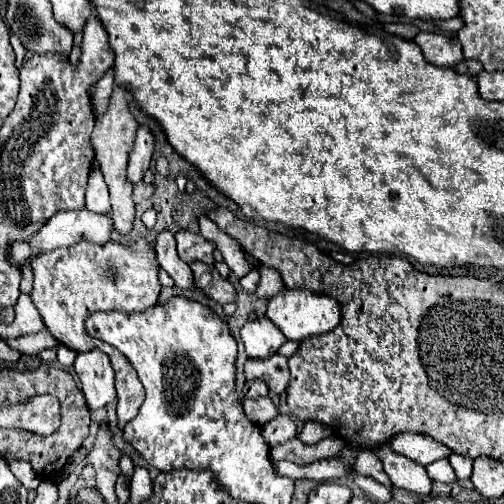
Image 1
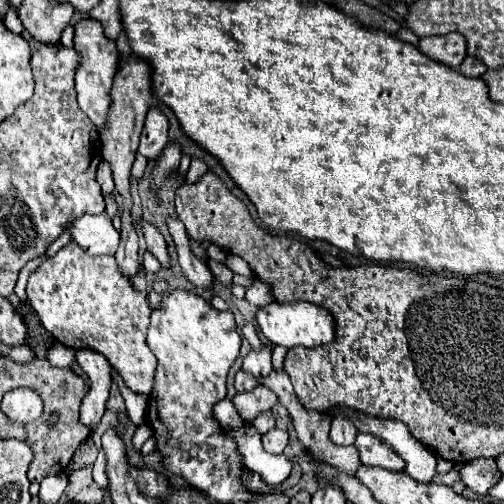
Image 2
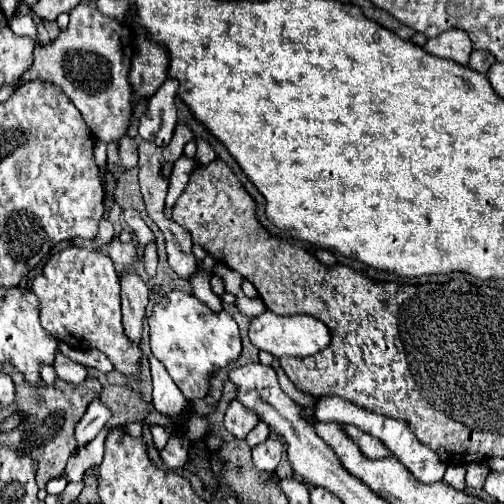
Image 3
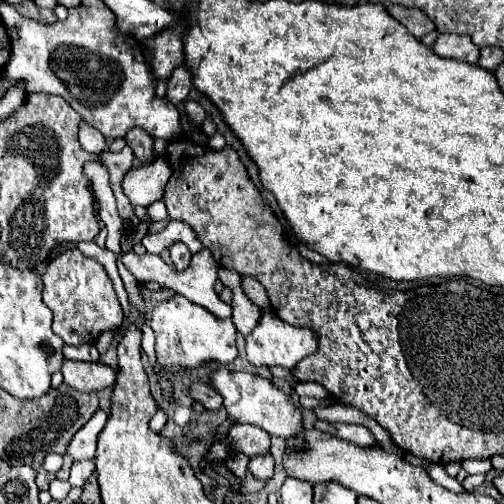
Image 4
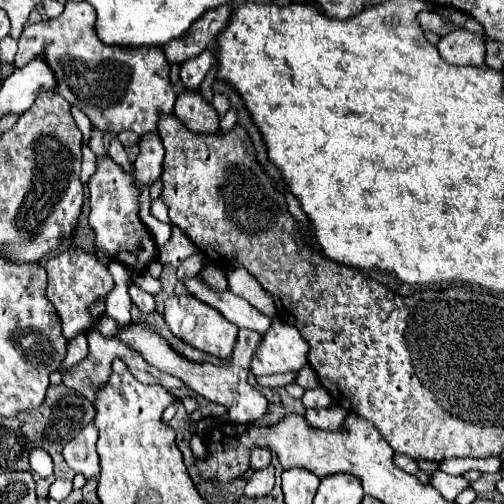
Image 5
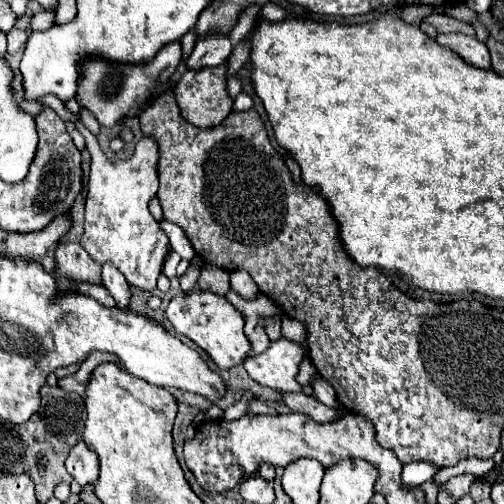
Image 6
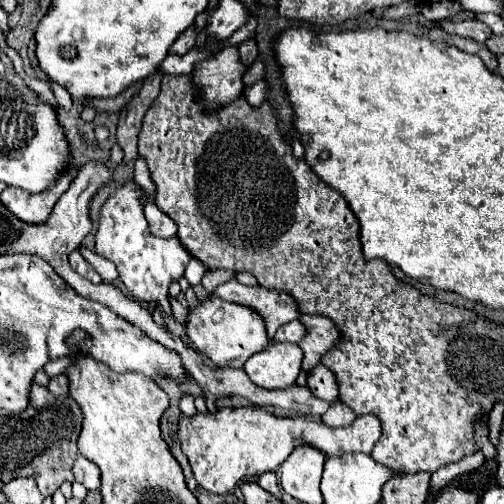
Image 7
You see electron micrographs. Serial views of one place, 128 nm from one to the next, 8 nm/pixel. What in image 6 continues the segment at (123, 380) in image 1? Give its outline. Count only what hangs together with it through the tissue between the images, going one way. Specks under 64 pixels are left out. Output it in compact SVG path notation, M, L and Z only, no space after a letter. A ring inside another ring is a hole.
M78 242L60 244L54 252L54 280L56 288L62 292L62 282L88 282L88 284L102 284L100 266L84 252Z

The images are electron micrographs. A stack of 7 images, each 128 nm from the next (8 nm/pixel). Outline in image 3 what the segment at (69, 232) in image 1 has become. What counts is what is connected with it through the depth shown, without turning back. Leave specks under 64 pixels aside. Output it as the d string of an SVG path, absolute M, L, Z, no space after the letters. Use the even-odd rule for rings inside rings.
M112 238L108 244L98 248L102 254L106 254L114 264L130 268L136 262L136 248L132 242L120 242L118 238Z

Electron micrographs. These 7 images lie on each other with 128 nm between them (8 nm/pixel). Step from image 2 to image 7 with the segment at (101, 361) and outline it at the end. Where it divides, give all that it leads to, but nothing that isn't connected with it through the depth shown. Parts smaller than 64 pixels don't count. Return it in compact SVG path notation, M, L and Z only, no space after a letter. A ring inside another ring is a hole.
M78 456L74 466L72 466L72 472L74 472L76 482L84 484L88 490L98 490L100 488L100 468L94 462L90 462L88 458Z

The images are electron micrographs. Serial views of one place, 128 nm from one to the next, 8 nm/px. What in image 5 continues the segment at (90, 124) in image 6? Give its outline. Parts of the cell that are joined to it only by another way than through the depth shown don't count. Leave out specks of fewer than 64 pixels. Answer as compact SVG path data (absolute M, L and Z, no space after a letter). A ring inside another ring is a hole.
M92 130L92 138L90 138L90 150L96 154L96 156L106 156L106 148L102 146L102 132L100 130Z

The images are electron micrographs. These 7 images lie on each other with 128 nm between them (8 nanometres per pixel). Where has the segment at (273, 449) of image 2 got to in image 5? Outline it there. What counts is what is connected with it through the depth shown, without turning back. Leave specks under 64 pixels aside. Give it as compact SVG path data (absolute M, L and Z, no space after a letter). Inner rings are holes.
M268 466L268 468L256 470L250 476L250 480L246 482L244 494L248 498L260 498L260 496L266 496L268 492L272 492L272 488L274 488L274 466Z

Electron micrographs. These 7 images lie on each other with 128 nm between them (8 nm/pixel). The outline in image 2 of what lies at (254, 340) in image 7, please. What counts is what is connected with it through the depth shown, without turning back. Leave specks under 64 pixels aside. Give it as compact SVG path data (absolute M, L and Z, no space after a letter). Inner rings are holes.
M174 290L170 296L162 298L160 306L152 312L146 342L158 362L146 420L154 432L152 436L156 440L156 452L162 456L162 466L168 472L184 478L188 484L206 492L212 500L254 502L260 492L242 482L242 474L248 468L244 466L244 458L238 452L238 444L224 434L220 422L212 412L214 404L226 398L226 376L240 350L240 334L236 332L232 312L218 312L210 306L210 302L194 292Z

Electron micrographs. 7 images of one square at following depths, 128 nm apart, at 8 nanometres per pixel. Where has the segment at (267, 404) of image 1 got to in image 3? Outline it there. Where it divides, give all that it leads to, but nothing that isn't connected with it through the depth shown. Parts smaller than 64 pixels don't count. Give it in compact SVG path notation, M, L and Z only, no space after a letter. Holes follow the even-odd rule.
M260 422L260 424L258 424L256 428L252 428L252 432L246 436L246 444L248 444L250 448L254 448L256 444L264 442L264 440L268 438L268 434L270 434L268 424L266 424L266 422Z

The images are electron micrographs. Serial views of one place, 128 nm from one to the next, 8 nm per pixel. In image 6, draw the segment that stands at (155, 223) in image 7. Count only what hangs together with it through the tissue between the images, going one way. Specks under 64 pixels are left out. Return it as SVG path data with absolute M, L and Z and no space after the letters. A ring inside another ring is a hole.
M162 220L162 222L160 222L160 226L164 228L166 236L170 238L172 248L174 248L174 250L184 258L184 260L188 260L188 262L190 262L190 260L196 256L196 252L194 252L194 248L192 248L190 240L186 238L184 230L182 230L178 224L172 224L172 222L168 222L168 220Z

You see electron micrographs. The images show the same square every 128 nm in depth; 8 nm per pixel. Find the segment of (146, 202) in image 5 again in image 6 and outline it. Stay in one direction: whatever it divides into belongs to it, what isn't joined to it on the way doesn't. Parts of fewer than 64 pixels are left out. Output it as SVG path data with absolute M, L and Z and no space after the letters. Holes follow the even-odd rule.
M170 252L168 258L166 258L166 262L164 262L162 272L168 274L168 278L174 278L174 276L176 276L176 266L178 266L178 262L180 262L180 256L178 256L176 252Z

